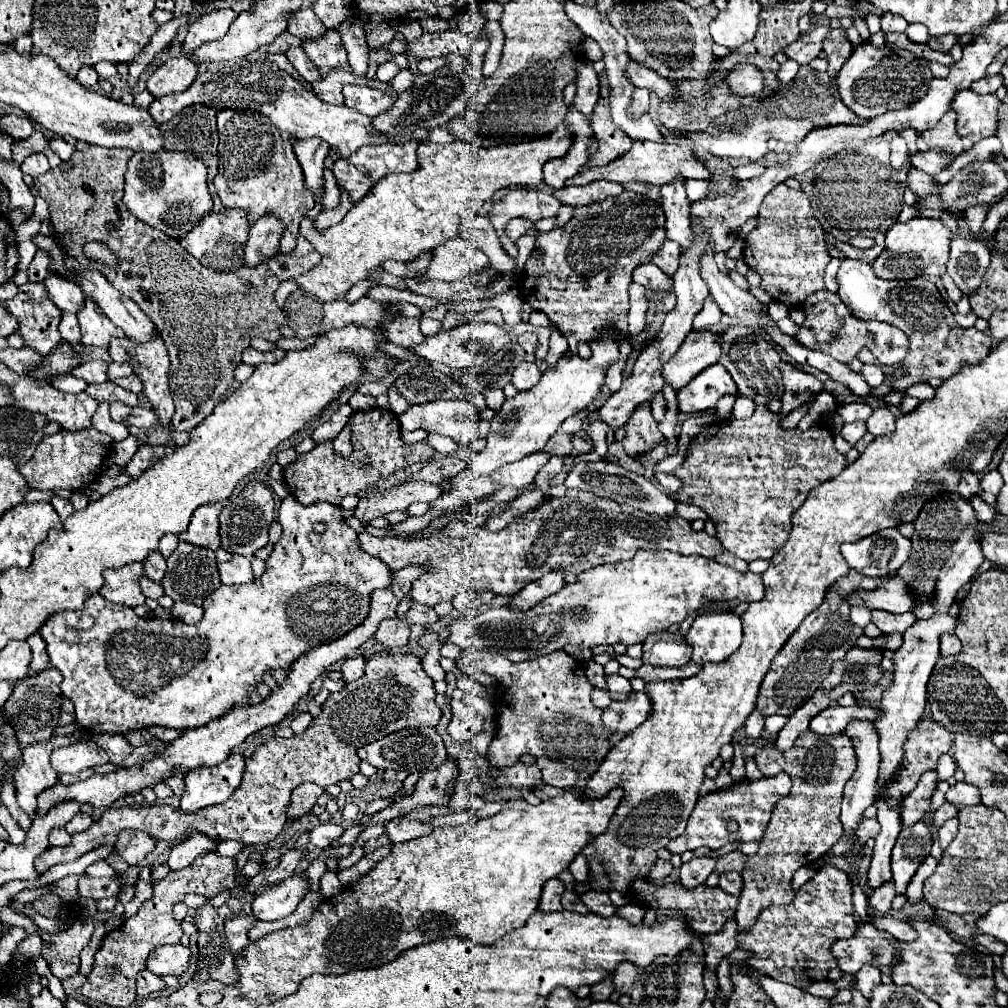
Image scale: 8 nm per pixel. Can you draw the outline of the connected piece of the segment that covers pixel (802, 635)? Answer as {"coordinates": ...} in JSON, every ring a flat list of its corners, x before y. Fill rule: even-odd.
{"coordinates":[[850,570,848,576,844,576,844,580,846,584,834,584,828,588,822,606,816,608,800,624,800,628,786,640,778,656,772,660,772,666,760,684,756,700,756,710,760,710,764,718,770,714,792,716,792,712,796,712,796,708,800,708,820,688,822,680,830,674,832,662,842,660,846,652,852,646,856,646,856,640,862,636,862,628,850,622,850,606,846,606,846,602,840,598,840,592,850,594,856,588,874,588,876,580,870,580,856,570]]}

